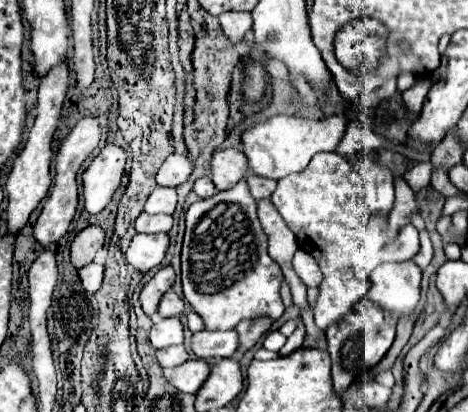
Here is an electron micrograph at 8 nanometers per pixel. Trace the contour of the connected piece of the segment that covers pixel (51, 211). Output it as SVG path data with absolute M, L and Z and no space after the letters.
M83 117L77 121L77 125L73 127L73 131L67 135L67 139L61 143L59 151L57 151L57 159L55 159L55 179L53 179L53 189L49 199L43 205L43 211L35 223L33 235L35 239L43 245L57 245L57 241L67 233L69 223L73 221L73 215L77 211L77 171L83 165L83 161L93 153L93 149L97 147L101 139L101 127L99 121L95 117Z

